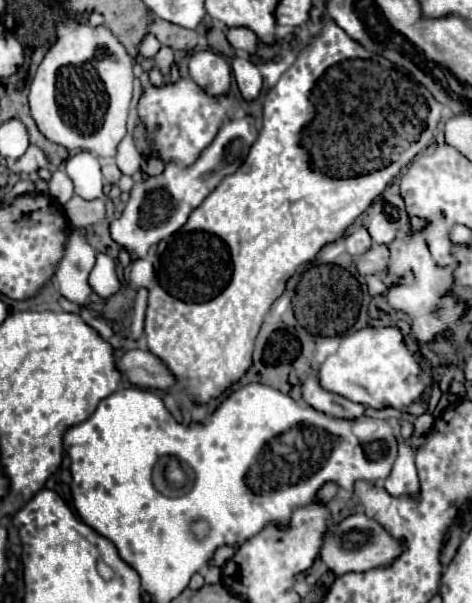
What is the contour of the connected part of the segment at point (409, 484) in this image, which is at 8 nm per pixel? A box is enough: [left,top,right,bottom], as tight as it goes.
[383,436,419,496]

